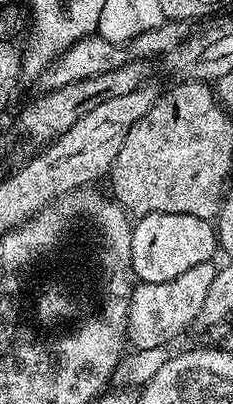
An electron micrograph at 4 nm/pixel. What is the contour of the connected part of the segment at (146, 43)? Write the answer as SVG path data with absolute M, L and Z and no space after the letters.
M167 21L155 31L142 33L140 37L125 45L104 41L97 33L89 35L86 39L76 41L65 53L58 56L53 66L41 76L40 82L46 86L47 92L56 91L64 85L72 85L76 81L84 81L88 77L96 77L100 73L108 73L112 69L123 67L131 61L150 61L153 60L153 55L161 57L179 47L182 40L187 38L186 27L187 24L182 21Z

